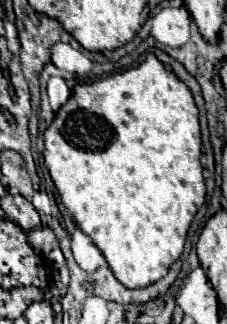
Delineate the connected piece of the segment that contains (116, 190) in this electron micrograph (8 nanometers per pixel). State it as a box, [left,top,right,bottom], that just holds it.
[44,54,206,288]

